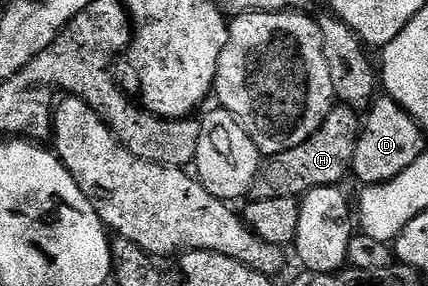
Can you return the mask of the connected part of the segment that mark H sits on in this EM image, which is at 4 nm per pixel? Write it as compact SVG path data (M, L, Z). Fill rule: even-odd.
M335 106L318 132L308 137L304 145L296 145L296 149L271 155L263 162L254 182L253 198L301 197L317 187L339 186L343 182L341 179L351 174L359 130L359 112L353 107Z

